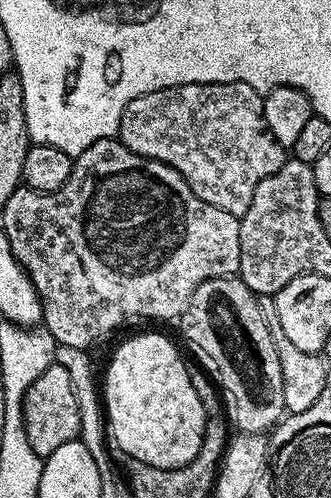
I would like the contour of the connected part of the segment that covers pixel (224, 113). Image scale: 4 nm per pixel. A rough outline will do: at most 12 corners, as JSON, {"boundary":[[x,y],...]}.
{"boundary":[[183,84],[126,106],[118,139],[238,218],[284,165],[264,96]]}

